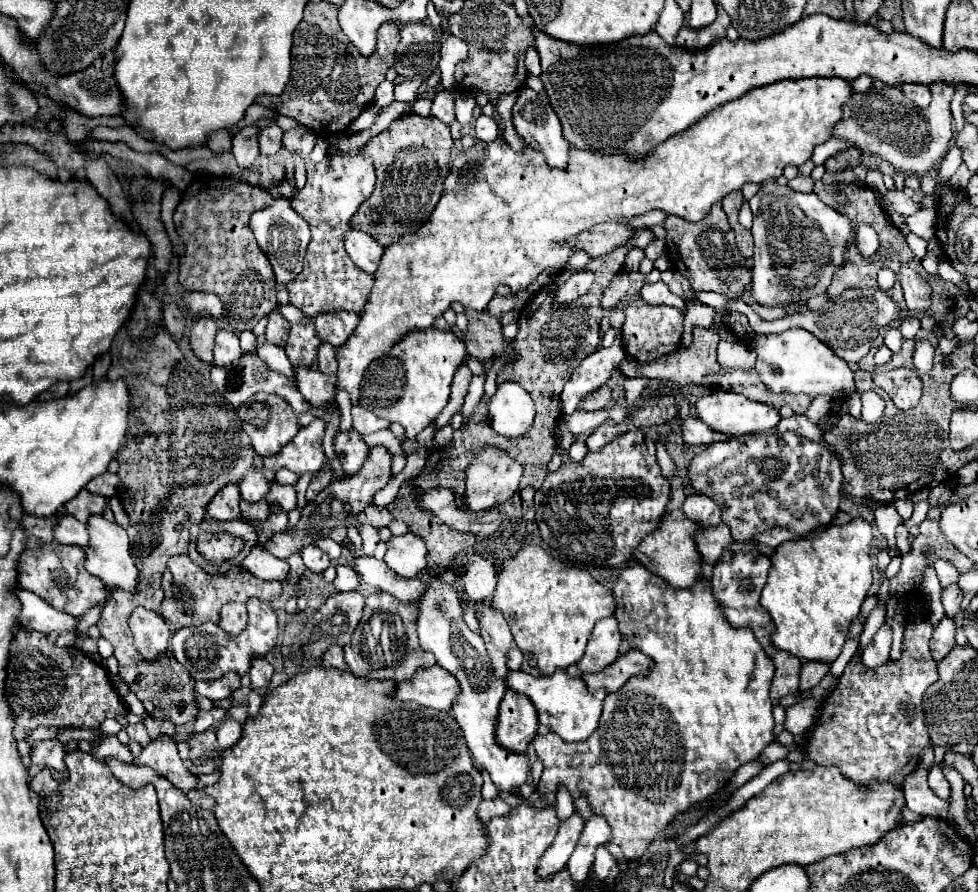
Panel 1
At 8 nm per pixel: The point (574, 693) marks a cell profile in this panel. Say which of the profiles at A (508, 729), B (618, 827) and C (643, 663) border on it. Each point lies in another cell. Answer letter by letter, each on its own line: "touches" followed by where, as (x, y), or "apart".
A: touches (529, 701)
B: touches (589, 734)
C: touches (588, 689)

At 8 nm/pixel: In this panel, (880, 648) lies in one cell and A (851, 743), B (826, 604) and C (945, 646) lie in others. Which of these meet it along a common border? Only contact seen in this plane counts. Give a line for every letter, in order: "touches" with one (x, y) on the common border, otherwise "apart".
A: touches (872, 667)
B: apart
C: apart

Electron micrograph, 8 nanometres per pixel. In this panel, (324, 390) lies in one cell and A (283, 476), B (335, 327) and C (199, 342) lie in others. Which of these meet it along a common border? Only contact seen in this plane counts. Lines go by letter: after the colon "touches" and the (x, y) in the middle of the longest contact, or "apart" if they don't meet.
A: apart
B: apart
C: apart

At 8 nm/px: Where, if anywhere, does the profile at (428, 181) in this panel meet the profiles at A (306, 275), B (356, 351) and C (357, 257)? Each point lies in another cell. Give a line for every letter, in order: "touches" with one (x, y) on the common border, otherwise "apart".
A: touches (371, 192)
B: touches (431, 212)
C: touches (369, 235)

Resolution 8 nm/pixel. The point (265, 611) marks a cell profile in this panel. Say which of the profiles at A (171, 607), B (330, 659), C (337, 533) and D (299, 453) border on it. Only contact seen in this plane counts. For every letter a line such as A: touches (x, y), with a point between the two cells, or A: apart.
A: touches (198, 624)
B: apart
C: apart
D: apart

